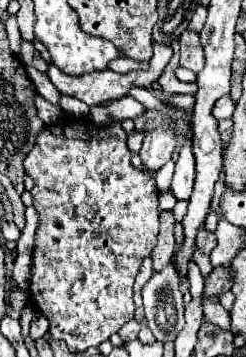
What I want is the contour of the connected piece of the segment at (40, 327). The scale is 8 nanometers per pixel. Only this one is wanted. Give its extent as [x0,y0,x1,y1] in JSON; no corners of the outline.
[29,315,47,341]

